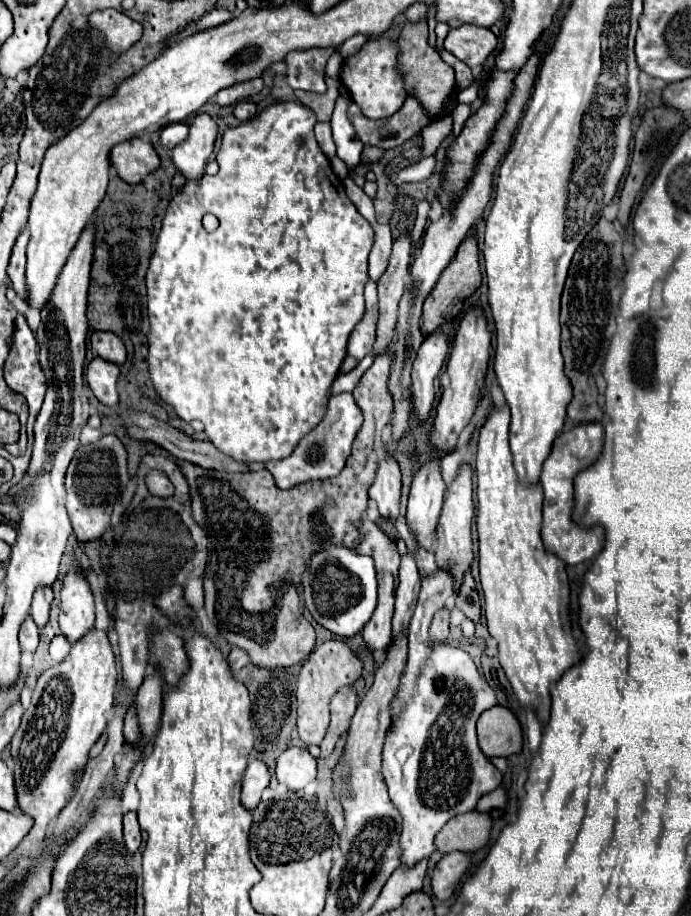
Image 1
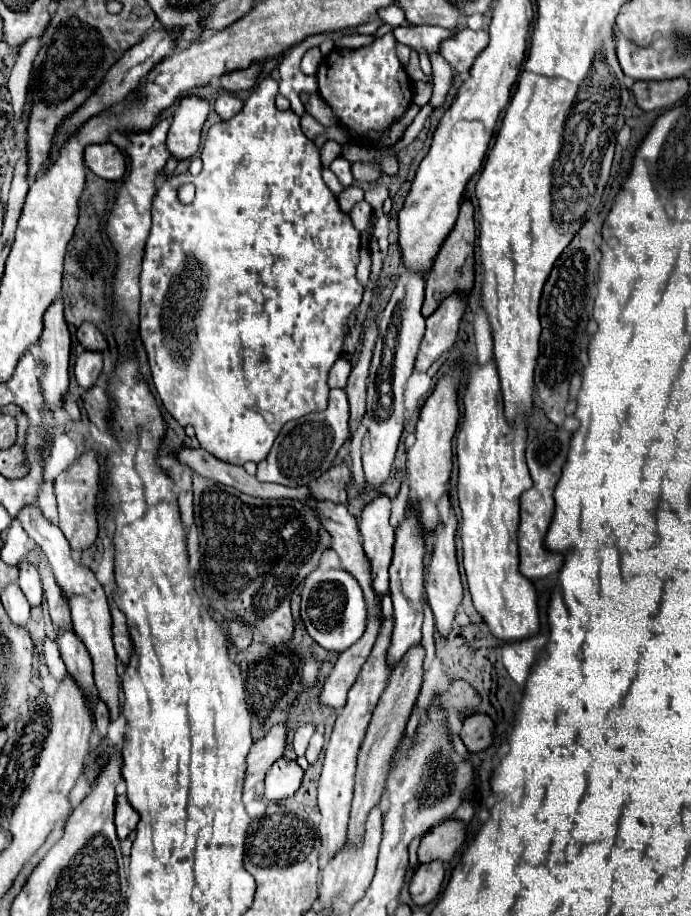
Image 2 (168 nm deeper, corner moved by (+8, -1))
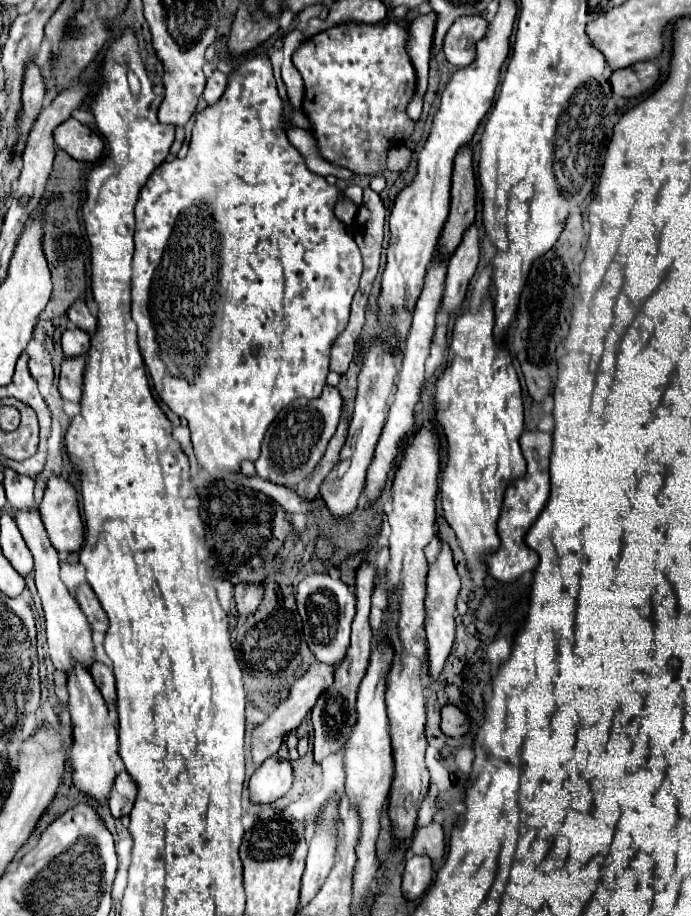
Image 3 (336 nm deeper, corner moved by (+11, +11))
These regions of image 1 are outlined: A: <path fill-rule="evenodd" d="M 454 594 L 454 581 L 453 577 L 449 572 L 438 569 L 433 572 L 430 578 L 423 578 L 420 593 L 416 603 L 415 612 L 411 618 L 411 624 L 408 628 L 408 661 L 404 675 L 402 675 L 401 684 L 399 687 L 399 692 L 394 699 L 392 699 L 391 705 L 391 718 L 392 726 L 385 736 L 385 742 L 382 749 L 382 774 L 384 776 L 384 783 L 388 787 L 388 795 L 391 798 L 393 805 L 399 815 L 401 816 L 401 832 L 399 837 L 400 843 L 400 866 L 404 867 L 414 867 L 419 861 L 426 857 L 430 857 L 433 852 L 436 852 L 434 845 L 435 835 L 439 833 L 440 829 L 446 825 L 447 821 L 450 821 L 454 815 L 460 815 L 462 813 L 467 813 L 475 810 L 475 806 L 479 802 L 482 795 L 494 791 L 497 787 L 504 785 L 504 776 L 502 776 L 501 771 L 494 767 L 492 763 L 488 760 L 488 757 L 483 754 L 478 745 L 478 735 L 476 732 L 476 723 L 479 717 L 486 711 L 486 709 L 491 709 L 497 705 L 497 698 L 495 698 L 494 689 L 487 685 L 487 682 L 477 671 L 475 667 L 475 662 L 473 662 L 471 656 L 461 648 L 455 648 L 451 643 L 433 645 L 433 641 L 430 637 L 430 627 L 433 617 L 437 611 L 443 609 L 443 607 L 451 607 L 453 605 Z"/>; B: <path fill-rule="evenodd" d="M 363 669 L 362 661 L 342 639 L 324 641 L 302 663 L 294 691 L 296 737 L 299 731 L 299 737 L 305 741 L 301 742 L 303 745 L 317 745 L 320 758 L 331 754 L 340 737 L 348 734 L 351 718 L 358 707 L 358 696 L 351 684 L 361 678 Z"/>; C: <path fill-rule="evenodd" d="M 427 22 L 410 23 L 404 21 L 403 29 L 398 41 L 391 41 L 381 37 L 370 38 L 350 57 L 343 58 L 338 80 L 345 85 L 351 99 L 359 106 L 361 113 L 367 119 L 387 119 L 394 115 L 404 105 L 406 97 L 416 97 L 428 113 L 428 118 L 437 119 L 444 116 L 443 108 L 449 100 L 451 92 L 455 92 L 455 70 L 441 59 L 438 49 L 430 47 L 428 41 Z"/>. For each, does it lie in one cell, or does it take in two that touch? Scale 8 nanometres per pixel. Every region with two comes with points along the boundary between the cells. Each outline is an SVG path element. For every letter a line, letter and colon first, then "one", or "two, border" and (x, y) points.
A: one
B: two, border (350, 685), (343, 686), (330, 699), (329, 723), (318, 746)
C: two, border (398, 41), (398, 70), (403, 77), (405, 90), (409, 94)

